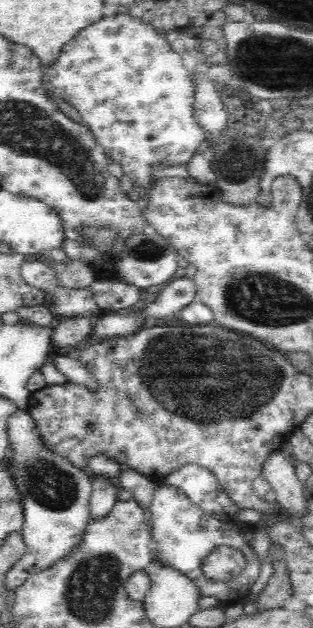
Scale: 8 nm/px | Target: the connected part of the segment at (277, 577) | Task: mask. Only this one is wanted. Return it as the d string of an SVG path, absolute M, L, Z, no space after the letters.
M272 540L269 545L269 551L273 572L268 584L257 597L258 611L281 608L287 600L293 597L290 570L288 570L286 552L282 544Z

